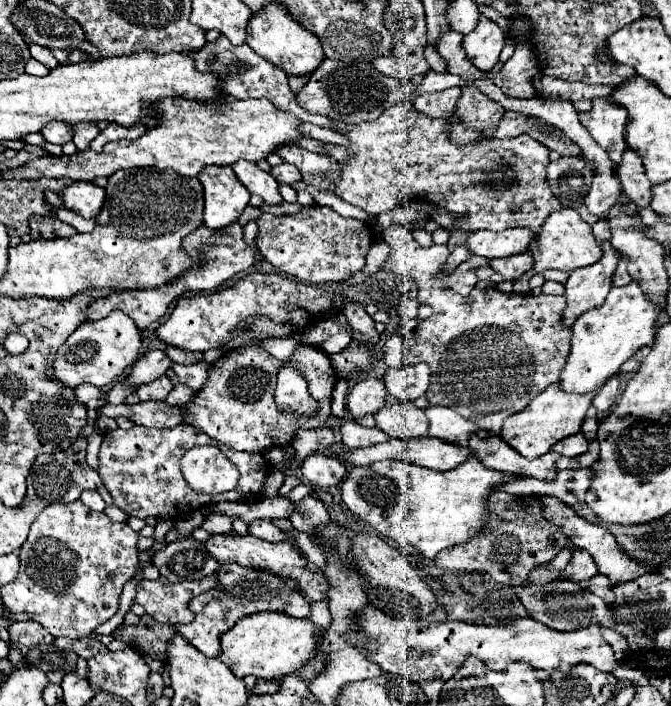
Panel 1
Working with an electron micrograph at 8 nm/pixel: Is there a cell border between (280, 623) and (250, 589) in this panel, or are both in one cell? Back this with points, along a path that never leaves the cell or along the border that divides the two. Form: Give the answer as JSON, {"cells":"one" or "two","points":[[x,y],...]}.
{"cells":"two","points":[[217,657],[221,651],[221,634],[234,628],[241,618],[258,614],[260,611],[275,611],[295,618],[309,619]]}

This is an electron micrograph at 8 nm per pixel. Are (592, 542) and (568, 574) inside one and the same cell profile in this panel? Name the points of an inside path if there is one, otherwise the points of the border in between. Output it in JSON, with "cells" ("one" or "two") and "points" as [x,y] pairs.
{"cells":"two","points":[[576,549],[587,550],[587,552],[591,554],[593,560],[595,561],[595,564],[597,565],[598,573]]}

